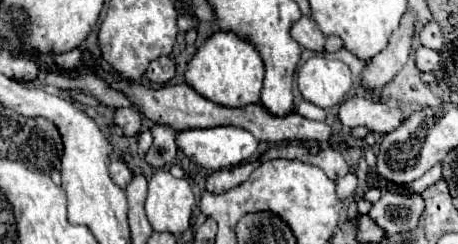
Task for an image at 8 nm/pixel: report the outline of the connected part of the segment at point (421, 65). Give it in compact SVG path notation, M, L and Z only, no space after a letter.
M419 47L415 51L415 65L419 71L435 71L441 65L441 57L437 51L427 49L427 47Z

